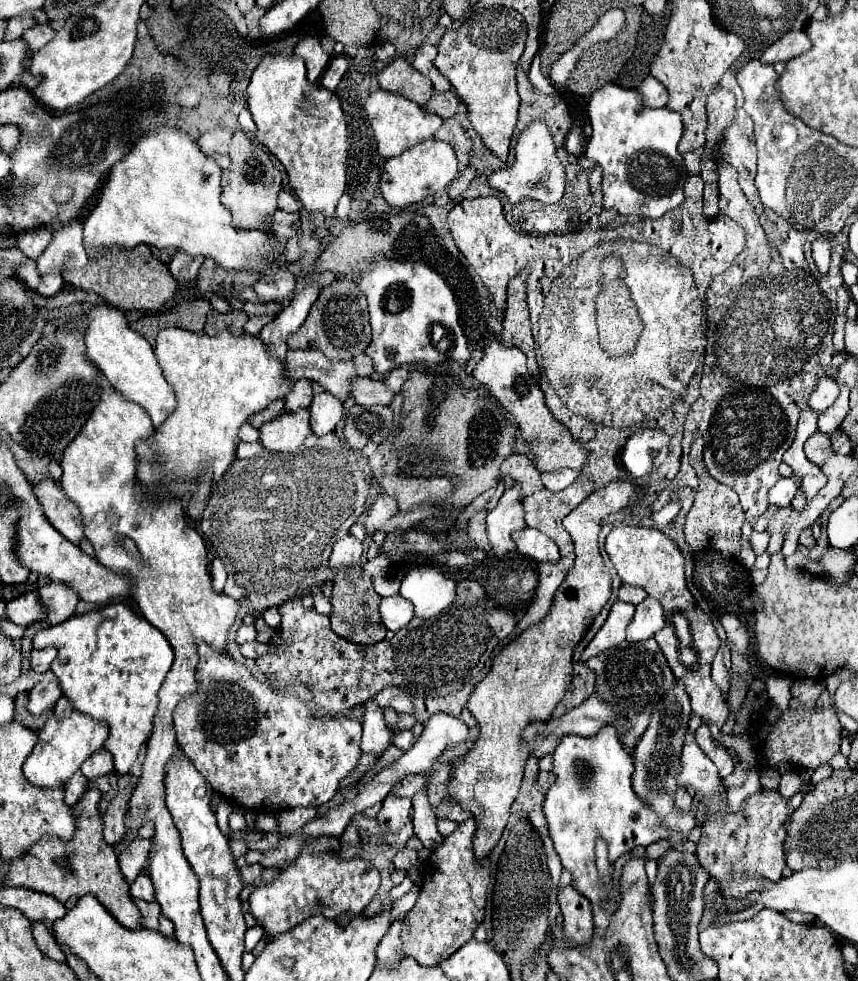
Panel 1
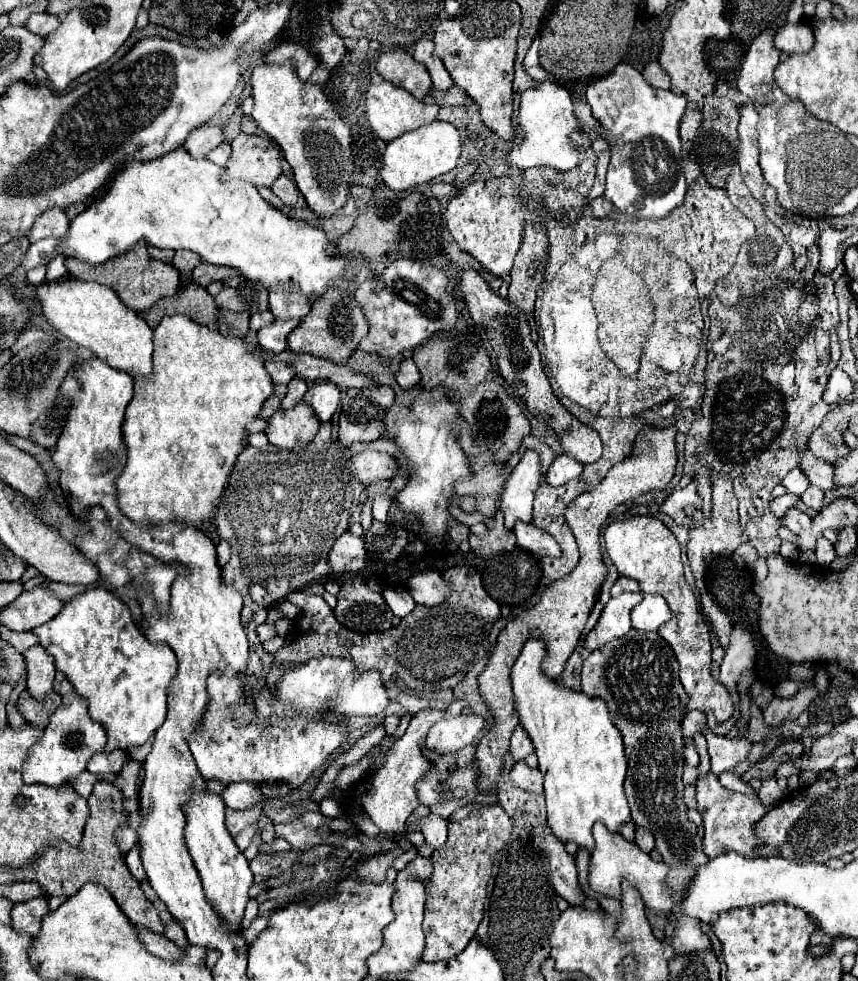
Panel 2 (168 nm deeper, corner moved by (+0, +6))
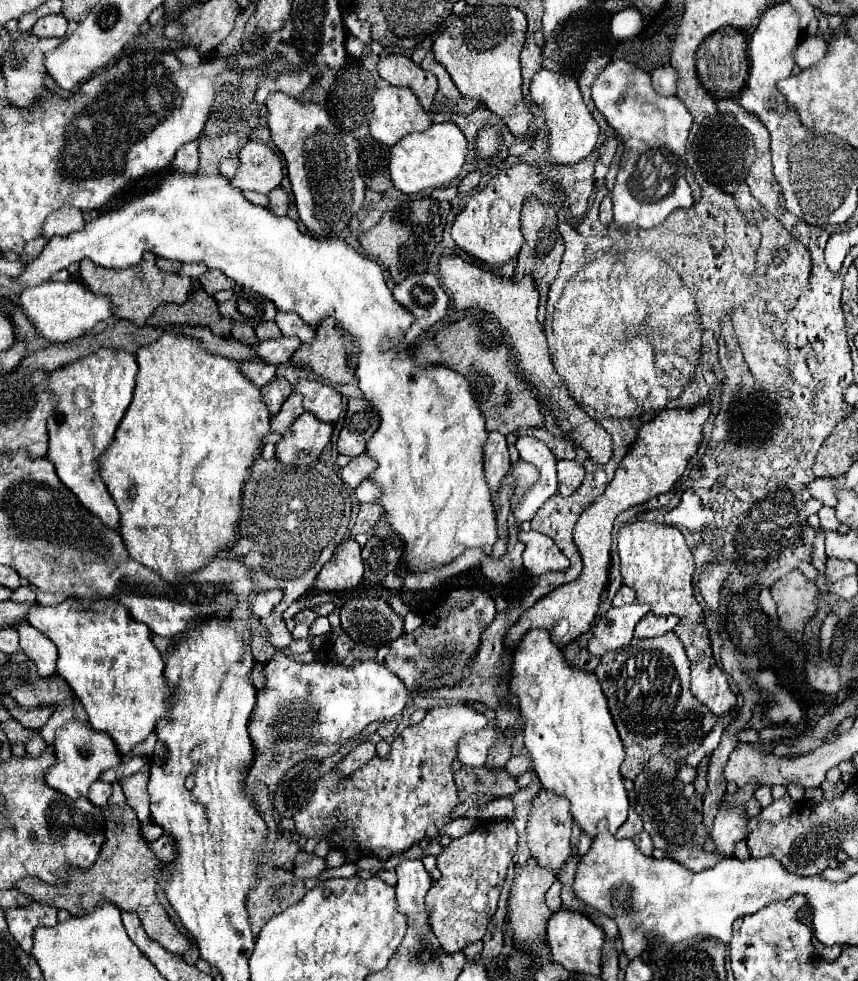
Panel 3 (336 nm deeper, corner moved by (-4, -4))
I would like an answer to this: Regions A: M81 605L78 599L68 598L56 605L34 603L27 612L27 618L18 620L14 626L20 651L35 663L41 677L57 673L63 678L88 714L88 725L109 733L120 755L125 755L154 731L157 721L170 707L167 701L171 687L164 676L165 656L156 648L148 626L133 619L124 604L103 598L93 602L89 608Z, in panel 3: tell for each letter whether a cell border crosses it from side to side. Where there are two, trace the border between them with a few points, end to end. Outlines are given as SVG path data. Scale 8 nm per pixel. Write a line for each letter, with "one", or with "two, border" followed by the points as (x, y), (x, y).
A: two, border (26, 618), (29, 623), (43, 632), (56, 645), (56, 672)

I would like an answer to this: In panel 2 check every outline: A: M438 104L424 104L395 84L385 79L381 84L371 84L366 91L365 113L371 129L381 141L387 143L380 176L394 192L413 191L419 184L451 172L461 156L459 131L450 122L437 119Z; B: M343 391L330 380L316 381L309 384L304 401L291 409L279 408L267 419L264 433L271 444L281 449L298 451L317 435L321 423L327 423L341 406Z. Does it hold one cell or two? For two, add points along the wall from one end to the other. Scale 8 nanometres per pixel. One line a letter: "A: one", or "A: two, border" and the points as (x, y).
A: two, border (437, 119), (402, 133), (387, 143)
B: two, border (304, 400), (313, 412), (322, 422)

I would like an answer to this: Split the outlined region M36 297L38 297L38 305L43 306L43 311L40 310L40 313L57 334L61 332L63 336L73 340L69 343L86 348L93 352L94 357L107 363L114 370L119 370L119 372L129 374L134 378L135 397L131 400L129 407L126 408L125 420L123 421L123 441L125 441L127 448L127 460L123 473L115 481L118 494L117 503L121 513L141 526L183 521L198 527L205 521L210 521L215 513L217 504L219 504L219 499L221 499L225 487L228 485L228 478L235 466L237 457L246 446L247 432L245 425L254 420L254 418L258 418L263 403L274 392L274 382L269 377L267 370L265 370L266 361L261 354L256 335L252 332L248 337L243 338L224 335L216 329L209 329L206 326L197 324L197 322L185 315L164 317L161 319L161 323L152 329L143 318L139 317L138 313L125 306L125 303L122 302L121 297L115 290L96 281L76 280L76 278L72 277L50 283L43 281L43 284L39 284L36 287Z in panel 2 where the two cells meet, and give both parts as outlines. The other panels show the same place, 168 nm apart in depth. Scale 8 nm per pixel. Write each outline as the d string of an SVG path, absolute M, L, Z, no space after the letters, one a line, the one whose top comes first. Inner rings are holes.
M67 277L50 283L43 281L36 287L36 297L38 305L43 306L40 313L57 334L61 332L73 340L69 343L86 348L114 370L129 374L134 379L152 377L154 329L138 313L127 308L110 286Z
M185 315L167 316L161 319L161 323L154 328L152 341L154 345L152 361L153 375L150 379L134 379L135 397L131 400L129 407L125 411L123 421L123 441L127 448L127 460L123 473L115 481L117 488L117 503L121 513L131 518L133 522L141 526L150 526L160 523L183 521L194 526L200 526L205 521L210 521L219 504L219 499L228 485L228 478L231 474L237 457L243 451L246 444L246 427L249 421L258 418L259 411L263 403L274 392L274 382L265 370L265 360L261 354L258 338L254 333L248 337L237 338L219 333L216 329L209 329L206 326L197 324L193 319Z

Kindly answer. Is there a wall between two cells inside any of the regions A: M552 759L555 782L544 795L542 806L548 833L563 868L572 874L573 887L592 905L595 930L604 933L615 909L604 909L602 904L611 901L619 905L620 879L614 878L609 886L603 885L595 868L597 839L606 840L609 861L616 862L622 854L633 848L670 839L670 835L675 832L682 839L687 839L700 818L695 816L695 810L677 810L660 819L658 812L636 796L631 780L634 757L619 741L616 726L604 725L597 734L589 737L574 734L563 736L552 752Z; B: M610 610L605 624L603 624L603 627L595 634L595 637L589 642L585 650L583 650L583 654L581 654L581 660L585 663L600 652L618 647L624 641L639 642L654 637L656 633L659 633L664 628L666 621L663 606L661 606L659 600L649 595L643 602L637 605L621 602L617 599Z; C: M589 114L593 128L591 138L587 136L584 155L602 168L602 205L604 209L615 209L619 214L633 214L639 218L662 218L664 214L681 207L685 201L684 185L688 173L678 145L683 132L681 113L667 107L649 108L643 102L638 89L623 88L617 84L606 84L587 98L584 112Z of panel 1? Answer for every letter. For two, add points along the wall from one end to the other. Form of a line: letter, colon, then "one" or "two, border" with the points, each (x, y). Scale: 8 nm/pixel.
A: one
B: two, border (636, 605), (634, 613), (626, 625), (626, 640)
C: one

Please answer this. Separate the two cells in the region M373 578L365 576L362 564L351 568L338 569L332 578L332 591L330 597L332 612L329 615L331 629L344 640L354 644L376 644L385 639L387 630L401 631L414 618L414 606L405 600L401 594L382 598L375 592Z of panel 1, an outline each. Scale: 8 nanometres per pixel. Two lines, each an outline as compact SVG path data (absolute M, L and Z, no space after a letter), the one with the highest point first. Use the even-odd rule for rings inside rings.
M362 564L338 569L332 578L333 594L330 597L332 612L329 615L331 629L344 640L354 644L376 644L385 639L387 634L387 627L382 624L379 611L382 597L375 592L372 579L365 576Z
M401 594L382 598L379 611L382 624L387 627L387 630L393 632L401 631L401 628L407 626L414 618L413 604L409 600L405 600Z

